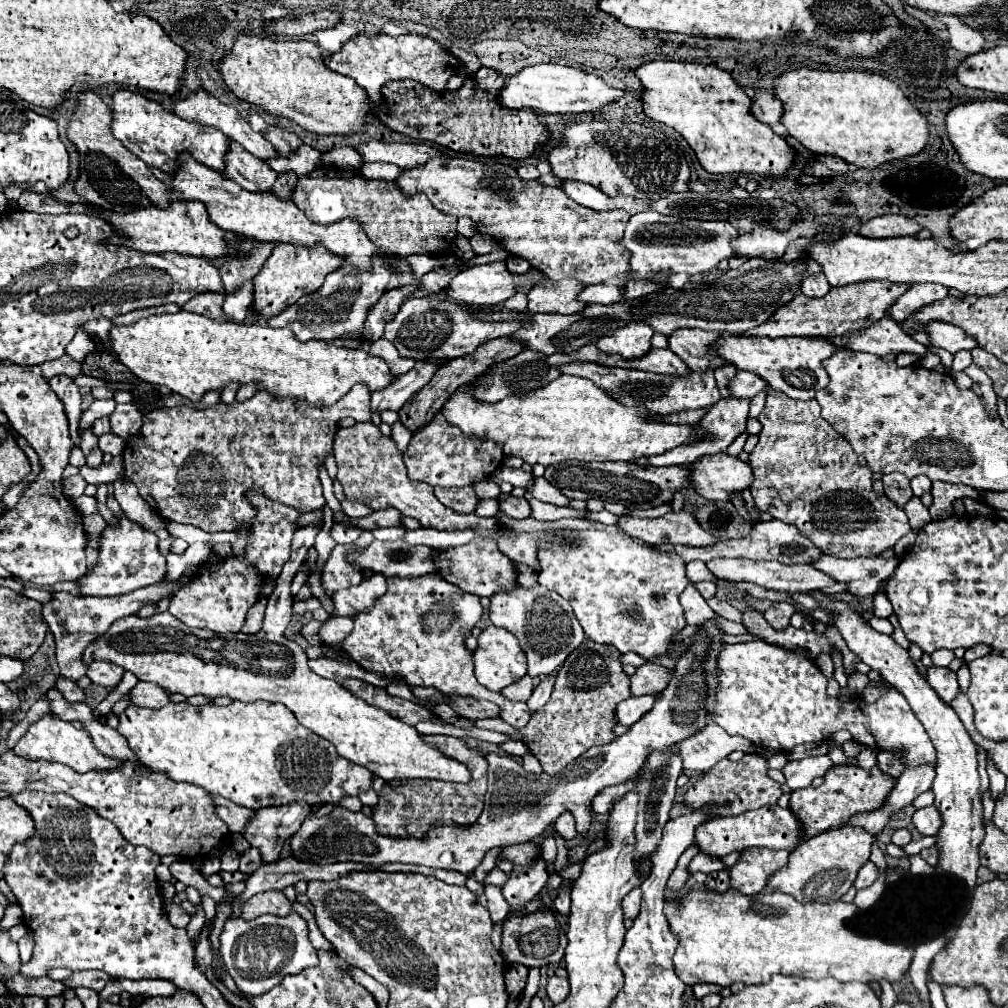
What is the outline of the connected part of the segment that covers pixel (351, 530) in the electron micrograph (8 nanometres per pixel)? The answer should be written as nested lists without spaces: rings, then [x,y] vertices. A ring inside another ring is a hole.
[[[333,523],[331,527],[331,537],[335,543],[341,545],[351,545],[359,539],[359,535],[363,533],[363,529],[359,529],[357,525],[345,525],[345,523]]]

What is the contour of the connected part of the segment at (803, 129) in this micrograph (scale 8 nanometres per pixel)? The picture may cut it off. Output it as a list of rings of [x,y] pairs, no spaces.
[[[801,67],[775,79],[773,95],[783,103],[781,123],[807,151],[841,157],[859,169],[917,155],[929,137],[927,119],[889,79],[865,71],[819,71]]]

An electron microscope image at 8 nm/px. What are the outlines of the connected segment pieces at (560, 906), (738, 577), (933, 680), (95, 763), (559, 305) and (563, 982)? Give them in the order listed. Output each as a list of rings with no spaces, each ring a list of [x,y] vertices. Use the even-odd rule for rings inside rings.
[[[571,881],[571,885],[569,887],[563,887],[561,893],[555,899],[553,905],[555,910],[562,915],[568,916],[570,913],[571,899],[570,899],[570,891],[573,886],[573,882]]]
[[[711,559],[705,563],[707,569],[711,571],[711,575],[715,579],[723,579],[723,581],[751,581],[757,583],[761,587],[767,589],[779,589],[779,591],[815,591],[821,587],[829,587],[835,585],[835,581],[831,581],[831,577],[827,577],[825,573],[813,569],[811,565],[781,565],[779,561],[753,561],[753,559]]]
[[[931,667],[927,669],[927,681],[931,685],[931,689],[947,703],[951,705],[951,701],[957,697],[959,693],[959,685],[957,685],[957,677],[953,671],[949,671],[947,667]]]
[[[43,715],[39,721],[29,725],[27,733],[17,741],[15,753],[31,757],[31,759],[63,763],[63,765],[71,767],[73,771],[77,771],[77,773],[113,769],[113,767],[117,767],[121,763],[121,761],[117,761],[113,757],[107,757],[107,755],[99,753],[97,747],[93,745],[91,735],[85,729],[75,729],[71,723],[65,723],[65,721],[61,721],[61,719],[53,717],[53,715]]]
[[[543,279],[543,283],[533,285],[533,289],[529,291],[527,309],[531,309],[531,313],[579,313],[583,307],[587,307],[587,303],[577,299],[583,289],[585,287],[581,285],[581,281]]]
[[[549,977],[549,983],[547,983],[547,995],[553,1003],[559,1003],[563,1001],[563,997],[567,997],[567,979],[563,977]]]

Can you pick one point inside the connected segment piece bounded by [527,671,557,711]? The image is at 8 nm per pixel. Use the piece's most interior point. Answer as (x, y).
(542, 692)

